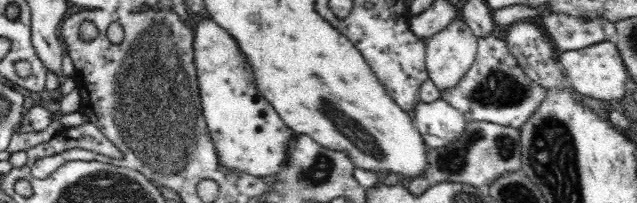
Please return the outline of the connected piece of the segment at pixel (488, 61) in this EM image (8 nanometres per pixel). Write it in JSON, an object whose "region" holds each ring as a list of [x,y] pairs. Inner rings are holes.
{"region":[[[484,35],[477,39],[477,51],[471,68],[459,83],[441,98],[459,110],[467,120],[488,121],[518,128],[528,121],[544,95],[544,88],[532,82],[516,64],[516,58],[508,52],[506,42],[497,35]]]}

